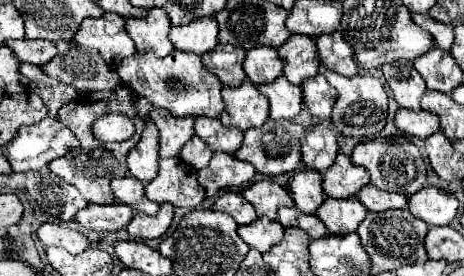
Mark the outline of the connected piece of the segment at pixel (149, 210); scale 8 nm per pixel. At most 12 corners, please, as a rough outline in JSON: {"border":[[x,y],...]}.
{"border":[[135,177],[111,181],[115,199],[135,211],[157,215],[159,203],[143,193]]}

